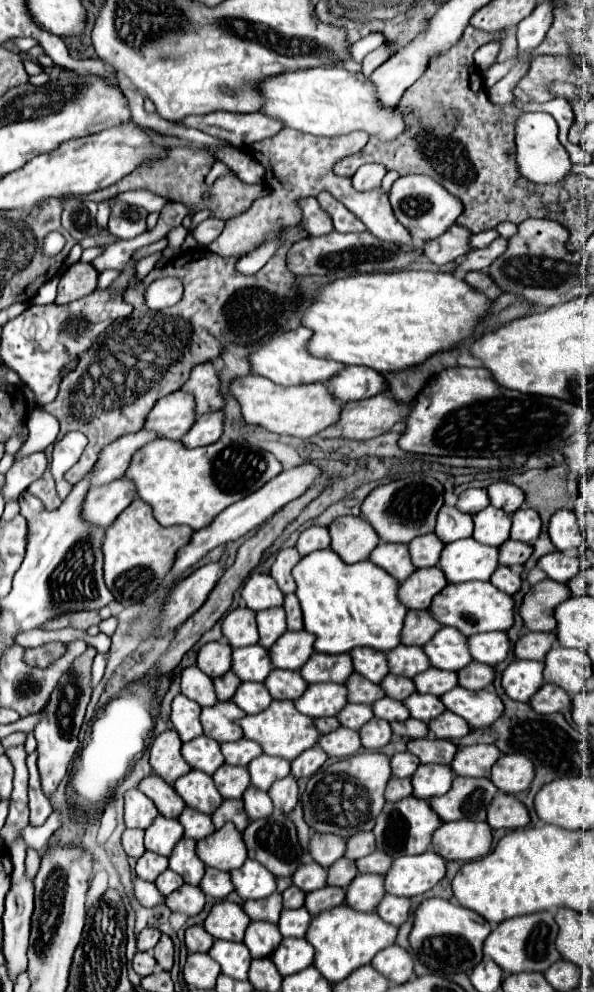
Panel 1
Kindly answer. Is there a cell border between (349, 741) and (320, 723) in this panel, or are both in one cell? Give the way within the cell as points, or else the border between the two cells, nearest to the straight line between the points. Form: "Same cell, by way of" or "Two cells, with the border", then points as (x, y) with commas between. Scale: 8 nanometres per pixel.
Two cells, with the border (321, 735), (329, 734), (330, 732), (337, 730), (341, 725)

